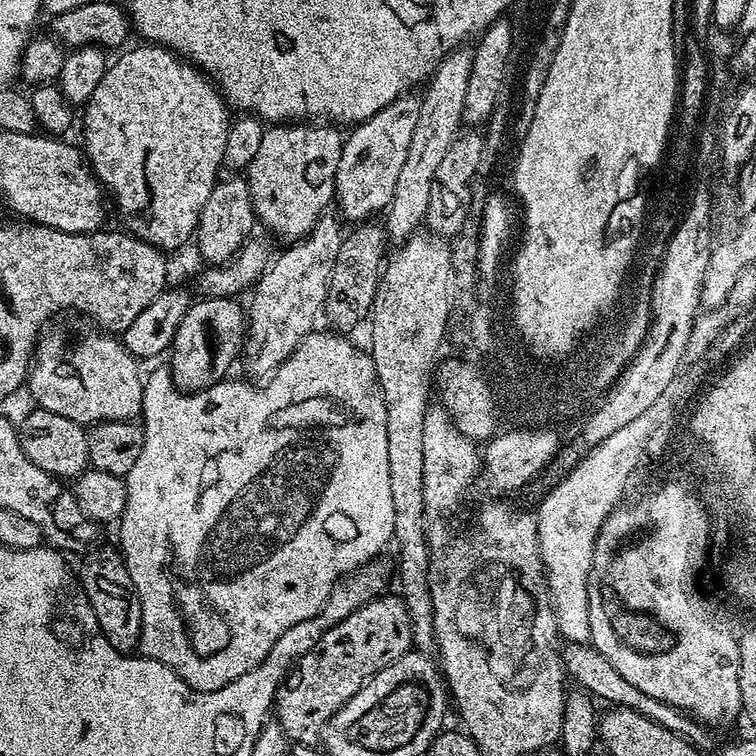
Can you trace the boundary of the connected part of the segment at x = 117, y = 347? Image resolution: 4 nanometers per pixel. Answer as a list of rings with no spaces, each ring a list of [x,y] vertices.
[[[68,314],[53,319],[43,329],[28,369],[26,388],[32,391],[43,411],[73,420],[81,426],[103,424],[106,420],[135,421],[144,406],[144,380],[136,364],[139,364],[137,357],[115,335],[100,331],[91,320],[79,314]]]

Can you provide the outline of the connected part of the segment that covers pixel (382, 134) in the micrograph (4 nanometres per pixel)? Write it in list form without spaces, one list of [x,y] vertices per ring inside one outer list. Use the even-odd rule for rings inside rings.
[[[415,95],[399,96],[390,106],[378,110],[378,114],[355,125],[349,131],[352,133],[344,136],[342,158],[338,158],[336,171],[334,204],[340,207],[339,215],[345,221],[367,221],[375,217],[372,216],[375,212],[383,213],[391,204],[402,162],[406,162],[406,154],[410,154],[410,138],[414,135],[419,109],[420,102]]]

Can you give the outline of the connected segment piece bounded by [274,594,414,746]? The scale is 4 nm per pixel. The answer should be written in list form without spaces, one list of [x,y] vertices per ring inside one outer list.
[[[385,594],[377,600],[371,600],[355,608],[345,620],[340,620],[333,628],[328,628],[314,642],[314,646],[298,661],[293,663],[289,673],[275,689],[276,715],[274,720],[280,724],[281,729],[292,744],[319,745],[320,735],[325,735],[326,729],[331,725],[336,714],[362,690],[362,686],[374,674],[378,674],[390,662],[405,656],[413,651],[410,614],[399,595]]]

